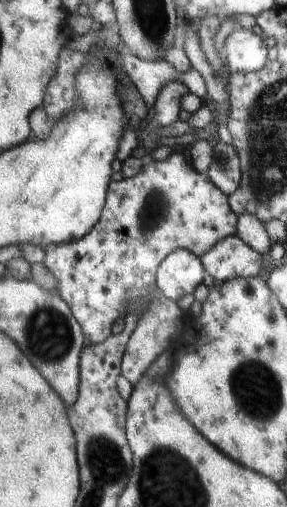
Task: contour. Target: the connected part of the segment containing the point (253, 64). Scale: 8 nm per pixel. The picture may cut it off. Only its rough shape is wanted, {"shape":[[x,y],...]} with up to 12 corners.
{"shape":[[248,28],[226,38],[232,72],[256,73],[271,61],[264,35]]}

